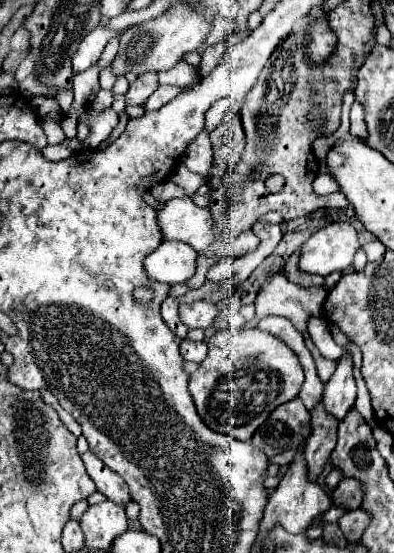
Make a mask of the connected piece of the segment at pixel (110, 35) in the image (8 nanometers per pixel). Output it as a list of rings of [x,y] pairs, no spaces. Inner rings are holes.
[[[99,25],[97,29],[93,29],[93,31],[81,41],[81,45],[79,45],[79,49],[77,49],[75,57],[73,57],[73,71],[75,71],[75,73],[81,73],[81,71],[89,69],[91,65],[95,65],[95,63],[99,61],[101,53],[103,53],[105,45],[107,45],[111,39],[119,37],[121,33],[123,33],[123,31],[113,31],[113,29],[105,27],[105,25]]]

